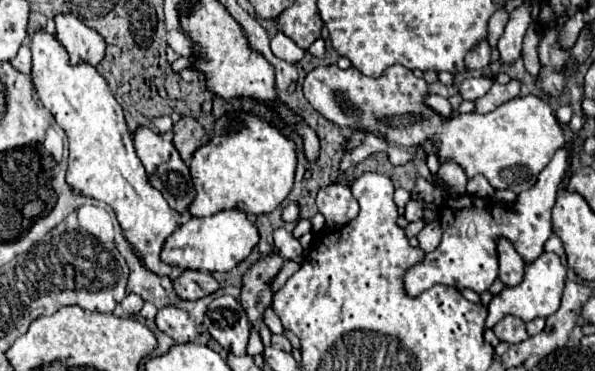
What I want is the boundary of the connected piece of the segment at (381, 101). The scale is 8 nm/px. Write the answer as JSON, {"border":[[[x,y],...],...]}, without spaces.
{"border":[[[322,65],[306,75],[302,87],[312,107],[334,125],[364,129],[402,147],[432,143],[440,161],[458,163],[468,179],[484,175],[494,189],[510,189],[514,193],[530,189],[556,149],[566,145],[560,123],[540,97],[516,97],[486,115],[462,113],[446,119],[424,103],[428,95],[426,81],[414,77],[404,65],[388,67],[378,79],[366,77],[352,65],[348,69]]]}

